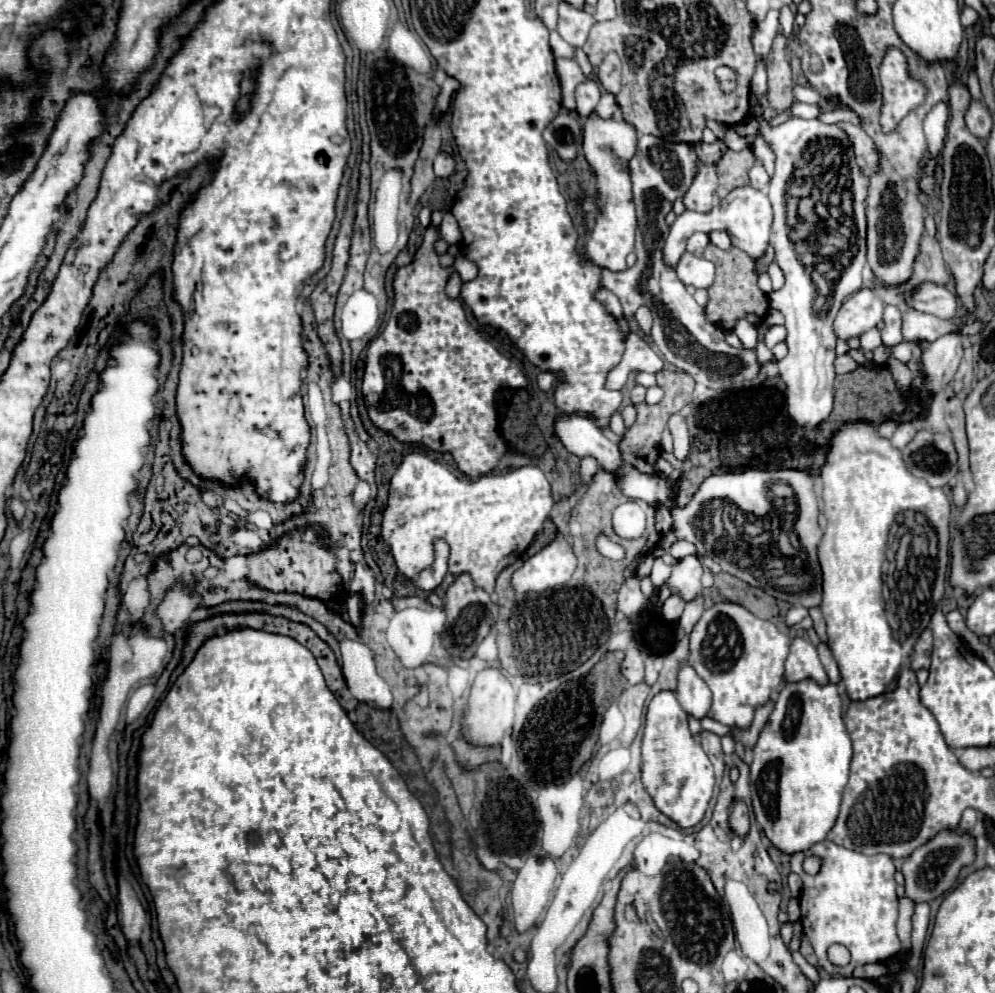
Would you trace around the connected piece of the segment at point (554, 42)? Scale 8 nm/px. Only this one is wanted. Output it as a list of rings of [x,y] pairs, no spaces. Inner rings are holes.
[[[556,30],[550,32],[550,48],[556,58],[574,58],[574,48],[570,44],[566,44]]]

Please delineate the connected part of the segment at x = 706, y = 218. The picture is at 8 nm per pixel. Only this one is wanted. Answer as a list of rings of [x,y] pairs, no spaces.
[[[744,186],[744,188],[736,188],[732,190],[726,198],[722,198],[712,212],[708,214],[700,214],[700,212],[690,212],[686,210],[682,216],[676,218],[676,222],[670,226],[670,234],[664,242],[664,250],[662,250],[662,258],[666,260],[666,264],[670,264],[670,268],[678,266],[678,260],[682,258],[682,254],[686,252],[686,240],[690,238],[692,232],[710,232],[710,230],[724,230],[728,232],[732,244],[740,250],[744,250],[750,258],[760,258],[766,248],[770,246],[770,234],[772,234],[772,204],[768,200],[768,196],[752,186]]]

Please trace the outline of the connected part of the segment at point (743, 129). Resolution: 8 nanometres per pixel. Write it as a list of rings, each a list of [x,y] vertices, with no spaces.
[[[746,120],[746,122],[742,122],[742,124],[736,124],[736,126],[732,126],[740,136],[746,136],[746,138],[752,138],[754,134],[758,134],[760,132],[760,128],[758,128],[758,122],[756,120]]]

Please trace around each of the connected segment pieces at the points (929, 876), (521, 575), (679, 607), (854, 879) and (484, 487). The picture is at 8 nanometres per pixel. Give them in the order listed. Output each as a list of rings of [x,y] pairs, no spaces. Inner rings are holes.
[[[946,828],[930,840],[930,844],[922,844],[922,848],[916,848],[902,864],[904,874],[904,888],[906,896],[914,902],[930,902],[944,892],[948,892],[954,882],[958,880],[958,874],[964,866],[970,866],[976,858],[976,844],[970,834],[960,834],[958,830]]]
[[[558,532],[546,548],[530,556],[524,566],[512,574],[510,584],[520,594],[544,592],[566,584],[574,574],[574,568],[576,556],[564,536]]]
[[[670,596],[670,598],[664,602],[664,608],[662,608],[664,620],[666,620],[666,622],[670,622],[670,620],[672,620],[672,622],[676,622],[676,620],[680,618],[682,610],[684,610],[682,598],[678,598],[678,596]]]
[[[822,840],[814,844],[810,850],[792,856],[792,872],[796,872],[804,882],[800,900],[818,902],[818,904],[800,904],[802,908],[800,922],[806,938],[814,946],[814,952],[818,956],[818,966],[824,968],[828,974],[852,976],[852,970],[856,966],[886,962],[900,952],[900,940],[896,934],[896,916],[898,916],[898,896],[894,882],[896,868],[890,856],[886,854],[866,856],[862,852],[842,848],[830,840]],[[808,856],[816,856],[822,862],[820,872],[816,876],[806,874],[802,868],[804,858]],[[824,896],[834,896],[834,900],[824,900]],[[832,944],[842,944],[850,950],[852,958],[846,966],[834,966],[828,960],[826,950]]]
[[[412,452],[402,460],[390,480],[388,504],[382,514],[382,540],[390,548],[400,574],[408,580],[416,578],[434,562],[434,542],[444,540],[450,548],[448,570],[456,576],[468,572],[478,588],[492,594],[496,576],[530,546],[534,536],[542,530],[544,520],[550,516],[552,504],[550,482],[534,462],[503,473],[489,473],[478,480],[460,482],[446,466],[440,466],[426,454]]]

